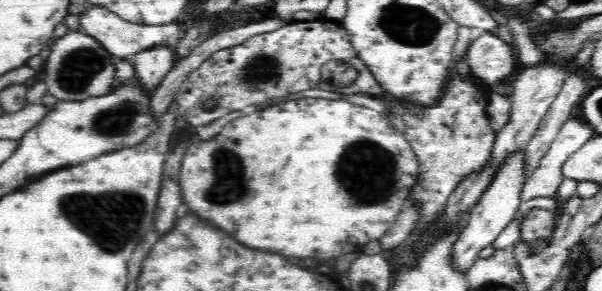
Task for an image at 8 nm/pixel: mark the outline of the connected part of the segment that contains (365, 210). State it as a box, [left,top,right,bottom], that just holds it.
[180,98,420,259]

